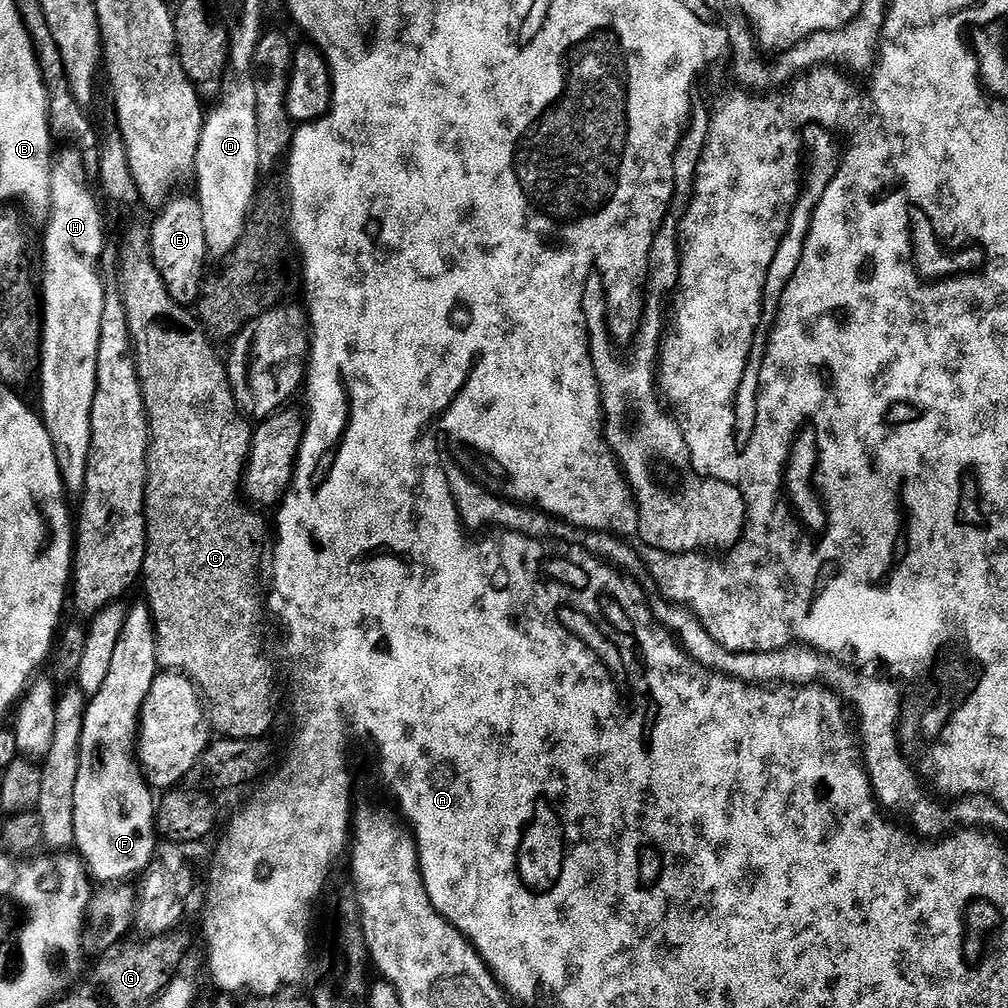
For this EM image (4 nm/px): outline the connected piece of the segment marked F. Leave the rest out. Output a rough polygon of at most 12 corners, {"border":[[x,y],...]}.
{"border":[[147,603],[127,609],[87,701],[75,851],[93,881],[156,856],[158,804],[134,755],[158,675]]}

